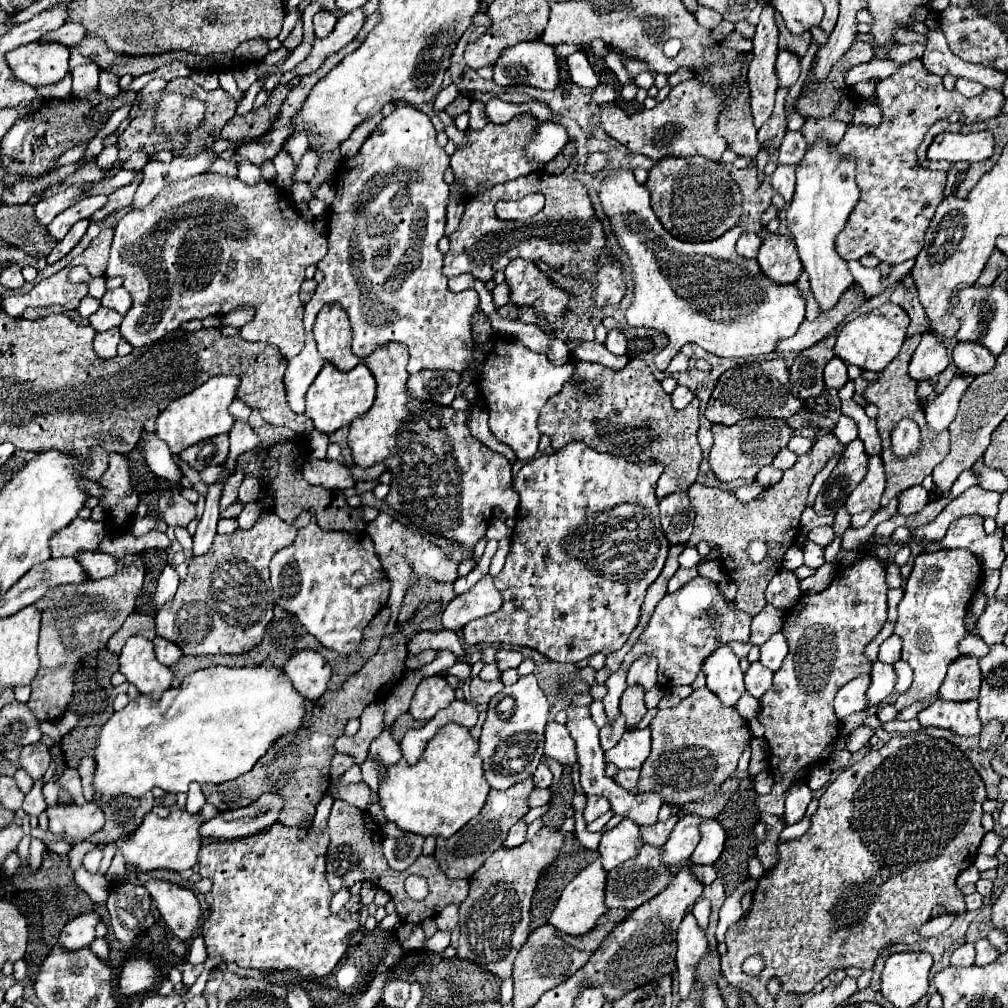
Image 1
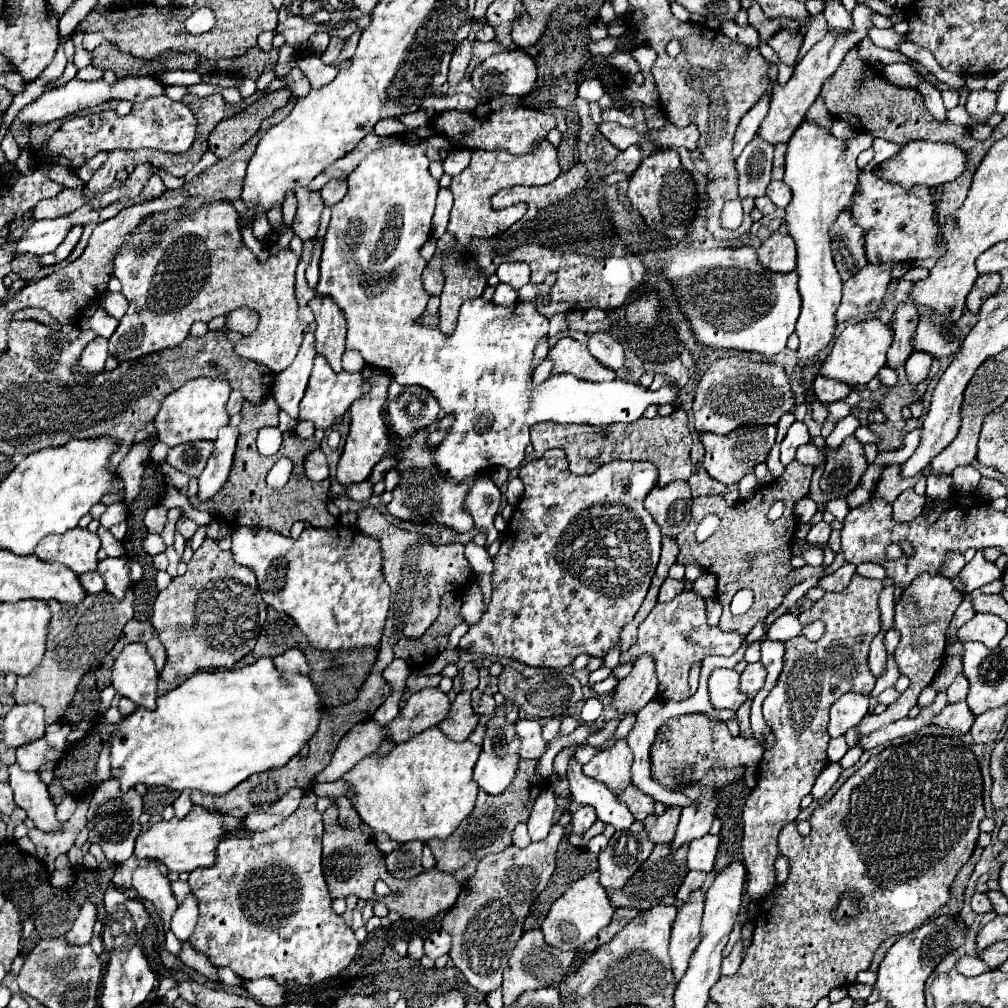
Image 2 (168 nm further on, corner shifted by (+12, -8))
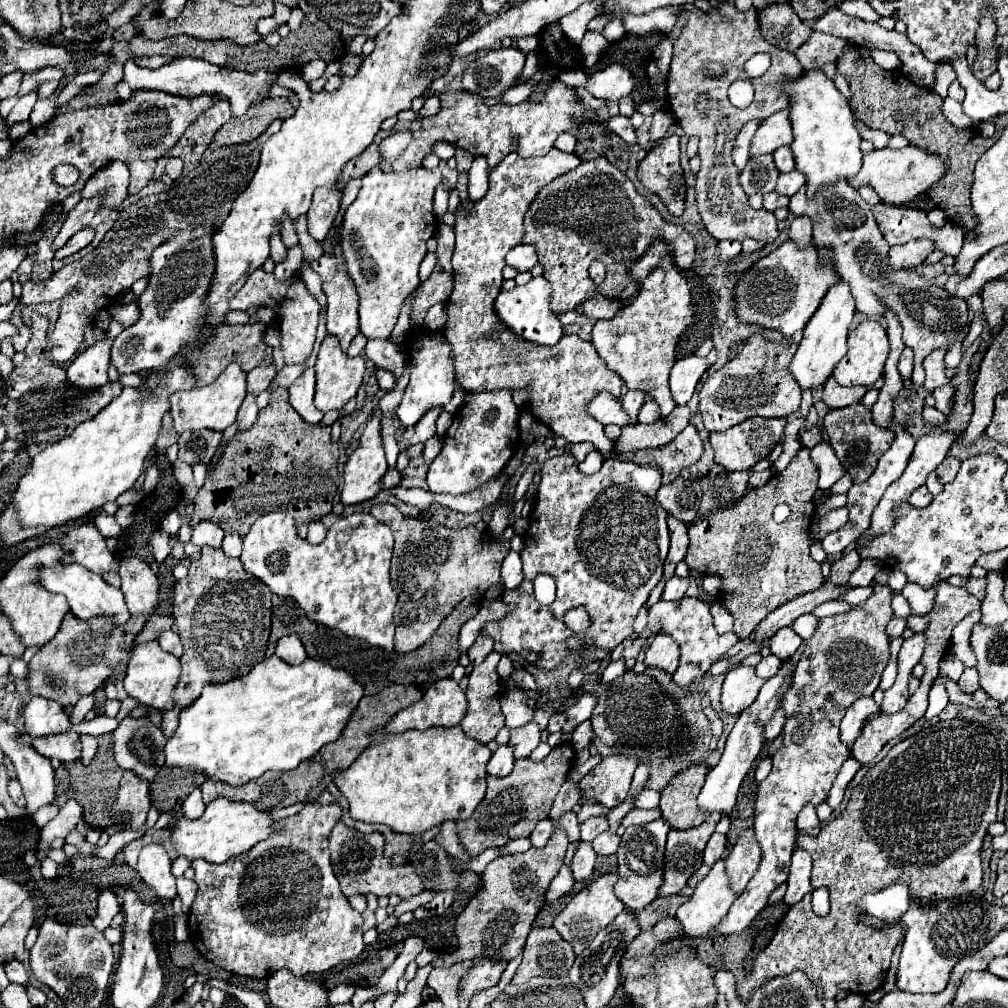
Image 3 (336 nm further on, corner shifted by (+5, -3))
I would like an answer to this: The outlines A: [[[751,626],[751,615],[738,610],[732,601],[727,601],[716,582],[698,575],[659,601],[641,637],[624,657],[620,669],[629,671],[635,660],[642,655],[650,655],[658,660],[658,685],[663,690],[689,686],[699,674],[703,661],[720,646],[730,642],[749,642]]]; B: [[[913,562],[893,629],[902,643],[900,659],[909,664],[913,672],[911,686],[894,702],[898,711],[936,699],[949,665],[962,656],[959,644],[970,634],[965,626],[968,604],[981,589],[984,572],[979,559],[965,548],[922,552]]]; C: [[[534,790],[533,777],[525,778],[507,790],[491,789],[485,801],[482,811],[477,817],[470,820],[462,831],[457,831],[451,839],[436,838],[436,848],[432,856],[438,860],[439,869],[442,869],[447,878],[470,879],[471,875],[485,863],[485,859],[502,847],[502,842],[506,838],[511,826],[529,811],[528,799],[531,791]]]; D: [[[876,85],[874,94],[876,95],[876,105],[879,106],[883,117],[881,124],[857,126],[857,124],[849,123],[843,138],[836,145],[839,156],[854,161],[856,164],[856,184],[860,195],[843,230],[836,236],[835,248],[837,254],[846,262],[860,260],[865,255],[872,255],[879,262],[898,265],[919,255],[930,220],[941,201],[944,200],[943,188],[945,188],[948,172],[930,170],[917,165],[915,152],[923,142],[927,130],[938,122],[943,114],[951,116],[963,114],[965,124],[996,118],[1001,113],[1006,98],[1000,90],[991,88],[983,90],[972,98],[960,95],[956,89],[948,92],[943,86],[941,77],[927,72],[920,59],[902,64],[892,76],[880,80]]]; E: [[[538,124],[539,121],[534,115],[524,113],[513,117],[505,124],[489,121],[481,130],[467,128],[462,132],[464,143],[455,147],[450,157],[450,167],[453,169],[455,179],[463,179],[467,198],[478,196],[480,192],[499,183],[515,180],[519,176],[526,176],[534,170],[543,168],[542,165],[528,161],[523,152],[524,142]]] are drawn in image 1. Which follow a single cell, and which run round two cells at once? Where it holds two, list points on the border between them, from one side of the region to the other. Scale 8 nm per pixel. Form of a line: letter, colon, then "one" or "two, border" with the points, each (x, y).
A: one
B: one
C: one
D: one
E: one

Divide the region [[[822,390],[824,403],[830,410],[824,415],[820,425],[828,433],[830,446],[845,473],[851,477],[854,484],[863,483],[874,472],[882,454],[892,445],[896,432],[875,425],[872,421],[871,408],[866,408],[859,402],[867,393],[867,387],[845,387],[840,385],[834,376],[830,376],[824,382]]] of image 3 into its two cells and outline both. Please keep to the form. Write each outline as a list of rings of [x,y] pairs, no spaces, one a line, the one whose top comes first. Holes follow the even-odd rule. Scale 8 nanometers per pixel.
[[[834,376],[828,377],[823,390],[823,400],[828,408],[841,409],[842,407],[849,407],[853,403],[859,403],[867,393],[867,387],[863,386],[851,386],[845,387],[840,385]]]
[[[860,402],[841,409],[829,409],[820,425],[828,433],[830,446],[845,473],[851,477],[854,484],[863,483],[874,472],[882,454],[892,445],[896,432],[875,425],[872,421],[871,408],[864,407]]]

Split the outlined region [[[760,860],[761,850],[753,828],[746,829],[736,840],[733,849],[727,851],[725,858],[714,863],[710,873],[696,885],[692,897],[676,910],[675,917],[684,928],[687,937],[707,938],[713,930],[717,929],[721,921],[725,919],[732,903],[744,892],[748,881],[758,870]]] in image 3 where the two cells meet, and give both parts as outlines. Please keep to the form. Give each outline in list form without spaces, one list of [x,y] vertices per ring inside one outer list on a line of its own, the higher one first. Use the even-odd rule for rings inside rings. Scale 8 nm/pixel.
[[[746,829],[736,840],[733,849],[727,851],[723,863],[731,890],[739,896],[758,870],[761,860],[761,850],[753,831]]]
[[[720,860],[714,863],[710,873],[696,885],[692,897],[688,898],[686,903],[678,907],[675,917],[690,939],[707,938],[713,930],[717,929],[721,921],[725,919],[727,912],[736,899],[737,895],[731,890],[725,873],[725,863],[723,863],[723,860]]]

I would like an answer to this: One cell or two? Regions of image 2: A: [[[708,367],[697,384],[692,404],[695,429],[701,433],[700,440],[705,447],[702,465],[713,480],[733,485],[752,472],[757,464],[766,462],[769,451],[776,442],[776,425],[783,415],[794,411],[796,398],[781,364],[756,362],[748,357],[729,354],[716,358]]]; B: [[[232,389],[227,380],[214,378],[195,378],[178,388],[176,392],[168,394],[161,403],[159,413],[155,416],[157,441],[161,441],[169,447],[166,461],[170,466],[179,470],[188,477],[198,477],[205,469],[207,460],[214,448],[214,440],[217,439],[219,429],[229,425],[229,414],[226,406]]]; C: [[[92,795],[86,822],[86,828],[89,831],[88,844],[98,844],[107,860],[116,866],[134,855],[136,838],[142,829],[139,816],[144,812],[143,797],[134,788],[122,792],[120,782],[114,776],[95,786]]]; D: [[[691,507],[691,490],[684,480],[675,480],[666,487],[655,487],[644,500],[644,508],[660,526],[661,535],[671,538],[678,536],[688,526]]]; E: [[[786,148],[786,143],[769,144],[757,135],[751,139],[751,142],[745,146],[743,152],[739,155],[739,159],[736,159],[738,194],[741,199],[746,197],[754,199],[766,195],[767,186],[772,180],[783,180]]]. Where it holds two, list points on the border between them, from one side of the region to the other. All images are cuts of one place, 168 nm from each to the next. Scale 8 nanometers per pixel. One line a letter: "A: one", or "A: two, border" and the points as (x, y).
A: two, border (775, 425), (744, 424), (724, 434), (711, 432), (703, 432), (701, 434)
B: two, border (213, 441), (209, 439), (194, 439), (177, 443), (169, 449)
C: one
D: one
E: two, border (774, 145), (771, 164), (772, 179)

